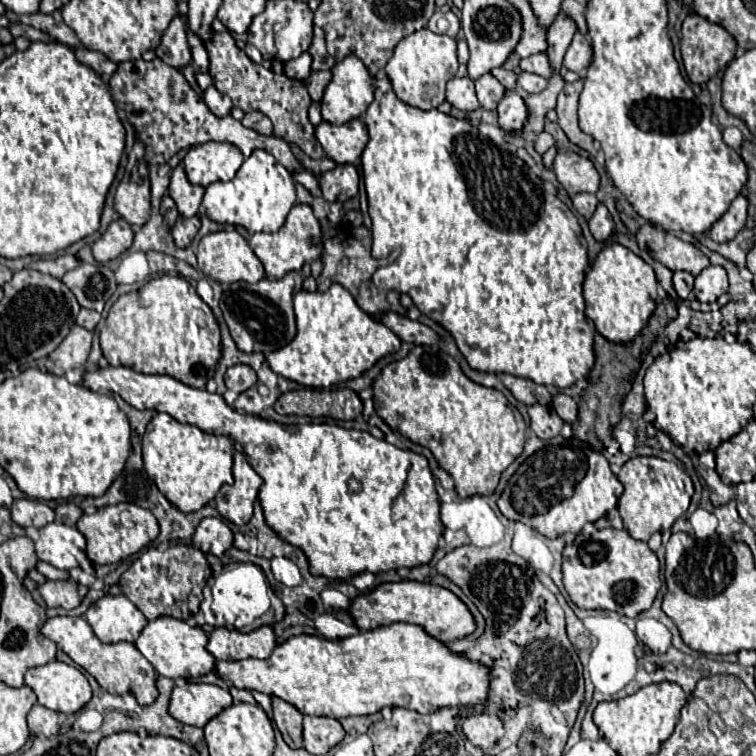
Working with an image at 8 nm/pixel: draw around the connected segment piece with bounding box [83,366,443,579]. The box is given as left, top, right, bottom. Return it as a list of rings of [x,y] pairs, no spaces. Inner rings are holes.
[[[108,366],[87,371],[83,385],[91,391],[118,394],[135,409],[155,409],[169,413],[179,423],[189,423],[205,433],[225,435],[241,443],[247,461],[263,477],[263,485],[257,497],[263,507],[265,523],[283,541],[297,545],[307,555],[309,571],[313,575],[323,575],[327,579],[351,579],[363,571],[379,573],[399,567],[417,567],[429,563],[437,549],[437,541],[443,533],[443,523],[439,519],[435,479],[423,455],[403,451],[385,439],[375,439],[373,435],[357,429],[343,429],[327,423],[279,425],[275,421],[263,421],[261,417],[231,409],[219,393],[183,385],[169,375],[145,375],[129,367]],[[351,477],[361,483],[359,493],[349,493],[347,481]]]

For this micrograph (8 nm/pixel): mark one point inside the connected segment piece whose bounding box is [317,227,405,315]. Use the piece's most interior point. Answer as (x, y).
(349, 263)

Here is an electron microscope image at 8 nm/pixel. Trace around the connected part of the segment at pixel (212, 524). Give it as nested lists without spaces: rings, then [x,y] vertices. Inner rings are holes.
[[[203,519],[193,535],[193,545],[203,553],[221,557],[233,545],[233,533],[221,519]]]

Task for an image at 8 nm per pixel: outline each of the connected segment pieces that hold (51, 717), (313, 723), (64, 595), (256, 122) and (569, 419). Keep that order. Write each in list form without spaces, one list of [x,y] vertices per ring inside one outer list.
[[[35,703],[27,715],[27,725],[35,735],[57,735],[59,733],[59,715],[39,703]]]
[[[303,717],[303,747],[313,755],[323,755],[331,751],[339,741],[343,741],[345,729],[337,719],[331,717]]]
[[[47,581],[39,585],[39,593],[49,607],[63,607],[65,611],[81,605],[77,585],[73,581]]]
[[[259,111],[245,113],[245,117],[241,119],[241,123],[243,123],[245,127],[261,133],[261,135],[273,135],[273,125],[271,125],[271,121],[269,121],[263,113],[259,113]]]
[[[557,393],[553,397],[553,409],[565,423],[573,423],[577,419],[577,403],[565,393]]]

